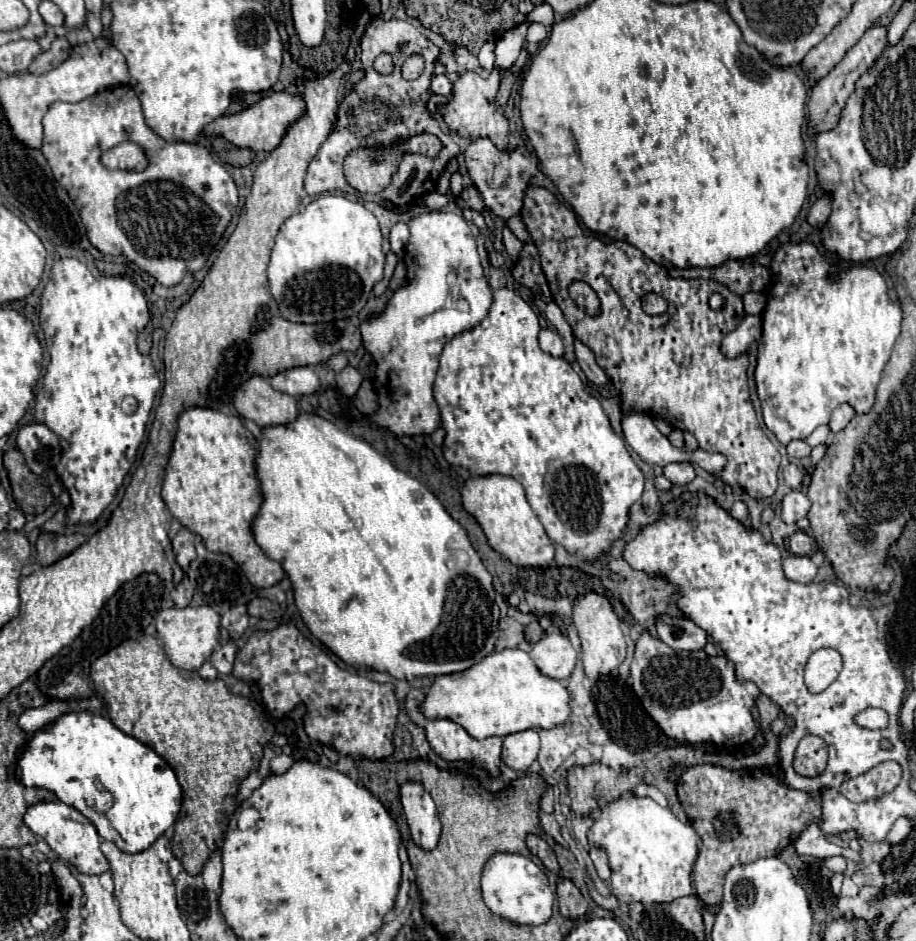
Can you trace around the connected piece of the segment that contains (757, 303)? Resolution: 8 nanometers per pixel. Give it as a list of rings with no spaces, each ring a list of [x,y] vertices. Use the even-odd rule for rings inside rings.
[[[749,292],[743,296],[742,299],[745,314],[750,315],[760,315],[767,303],[767,296],[765,294],[761,294],[759,297],[754,298],[752,292]]]

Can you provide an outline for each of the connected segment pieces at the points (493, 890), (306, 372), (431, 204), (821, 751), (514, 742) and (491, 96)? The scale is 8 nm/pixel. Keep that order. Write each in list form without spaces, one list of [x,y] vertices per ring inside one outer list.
[[[497,851],[483,869],[481,875],[481,889],[485,905],[499,917],[519,923],[519,925],[543,925],[551,919],[555,893],[549,887],[547,875],[539,865],[535,865],[529,857],[519,853],[503,853]]]
[[[293,367],[269,379],[271,387],[293,397],[313,395],[319,391],[319,377],[311,367]]]
[[[433,191],[425,195],[424,200],[426,206],[431,210],[440,209],[450,201],[447,195],[441,195],[437,191]]]
[[[807,735],[801,739],[797,753],[795,753],[795,769],[801,775],[815,777],[823,771],[825,761],[819,761],[819,755],[827,755],[827,745],[823,739],[815,735]]]
[[[535,729],[511,733],[503,737],[501,759],[511,769],[527,769],[539,753],[539,733]]]
[[[497,67],[491,71],[491,75],[487,79],[479,77],[473,71],[467,71],[453,83],[453,97],[449,103],[439,105],[439,111],[451,131],[459,133],[461,137],[489,137],[497,145],[497,149],[505,151],[507,135],[509,135],[509,121],[505,119],[505,115],[497,113],[497,109],[493,105],[497,89],[499,89],[499,79],[501,79],[501,75],[499,75]]]

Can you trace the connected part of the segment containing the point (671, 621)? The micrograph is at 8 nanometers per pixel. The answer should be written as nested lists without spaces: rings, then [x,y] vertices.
[[[661,615],[657,619],[657,635],[663,643],[673,649],[703,649],[707,643],[707,633],[699,629],[691,619]]]

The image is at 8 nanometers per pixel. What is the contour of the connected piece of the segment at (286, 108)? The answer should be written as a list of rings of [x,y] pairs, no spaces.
[[[281,91],[281,93],[273,93],[269,97],[263,97],[259,103],[251,105],[249,109],[245,109],[241,113],[223,115],[223,117],[211,121],[205,127],[205,135],[223,135],[227,141],[231,141],[237,147],[249,147],[253,151],[269,153],[281,143],[281,139],[287,133],[287,129],[291,127],[291,123],[295,123],[295,119],[303,117],[303,113],[305,113],[303,97]]]

